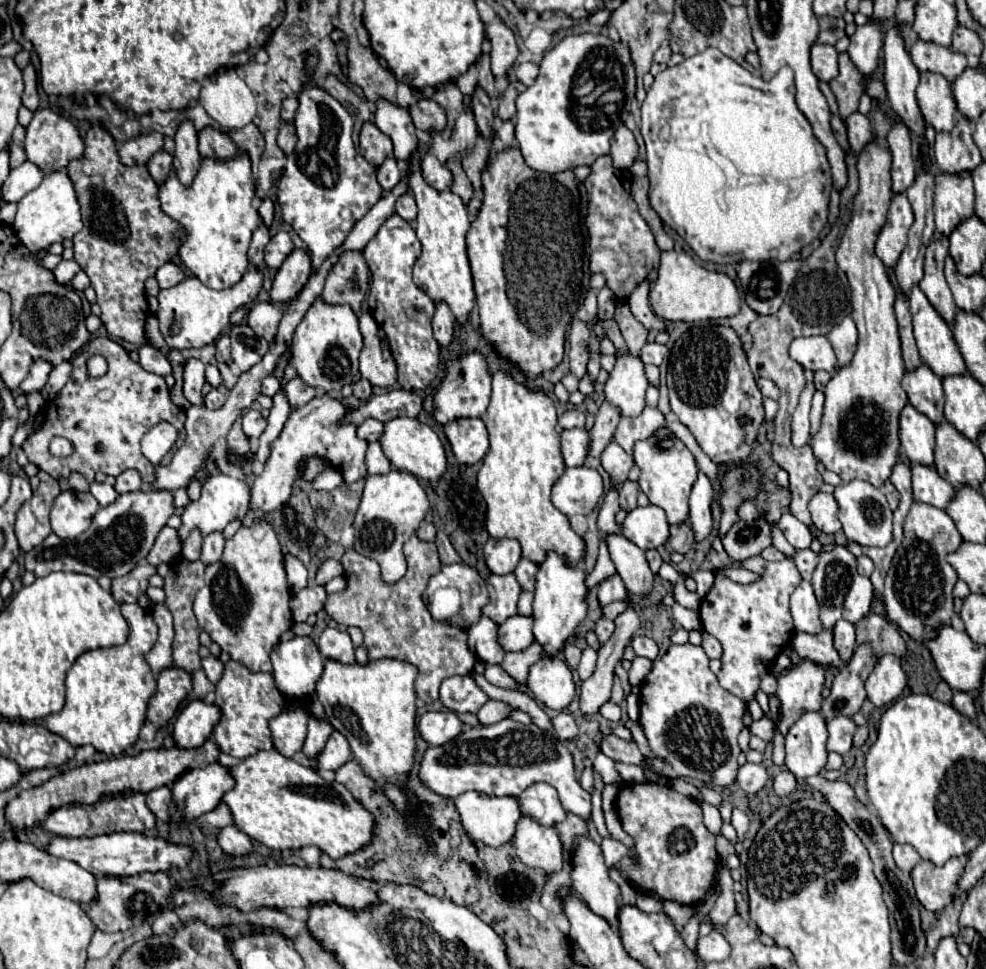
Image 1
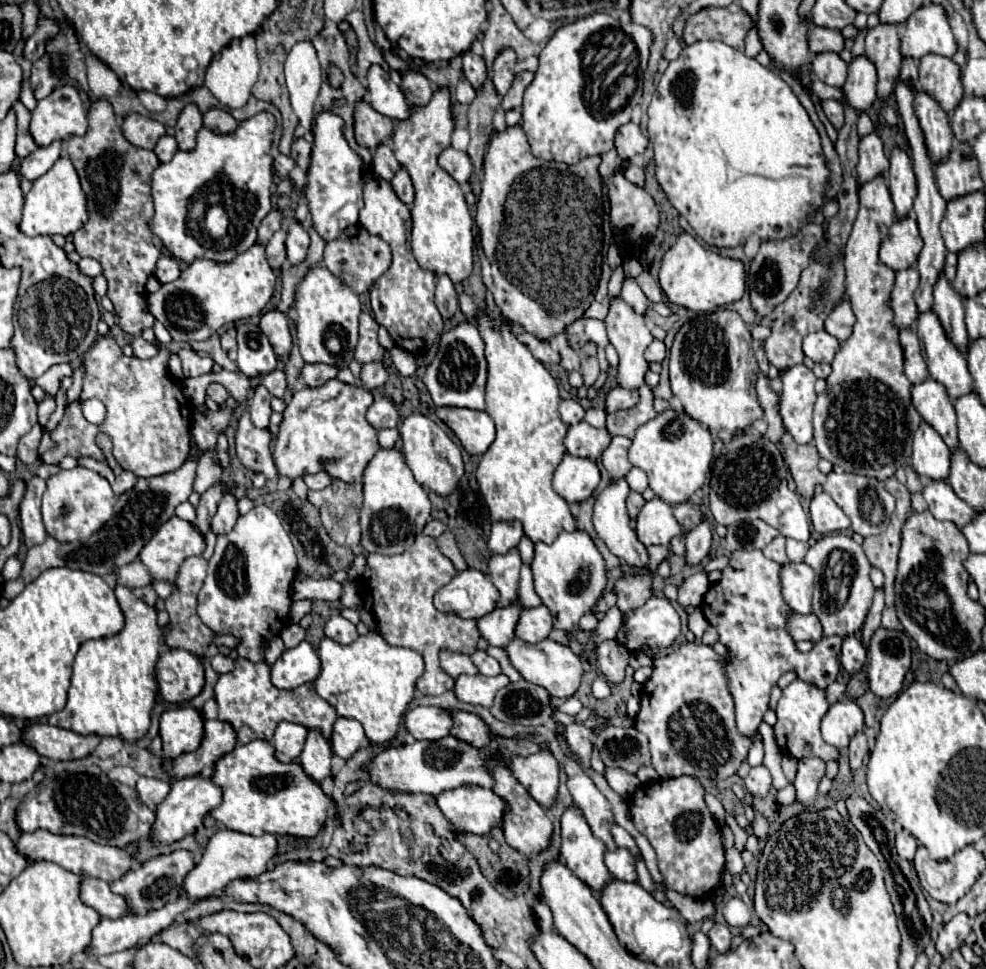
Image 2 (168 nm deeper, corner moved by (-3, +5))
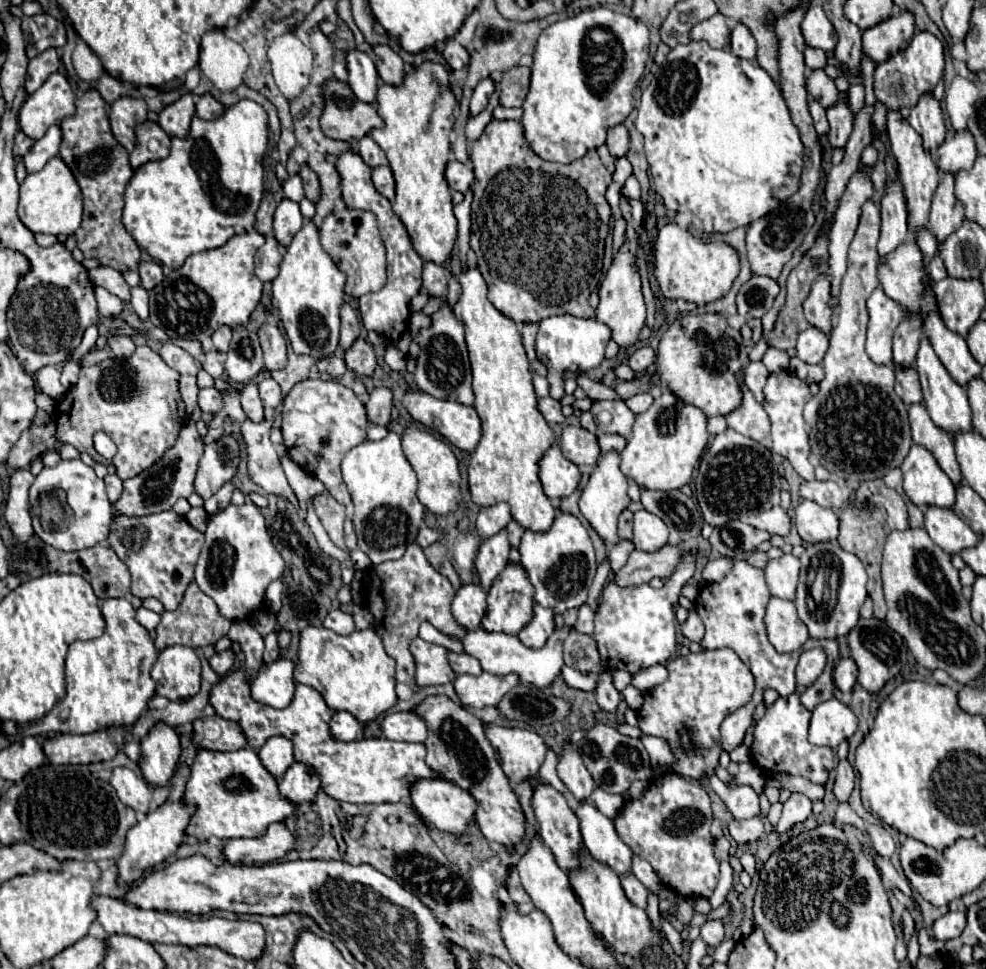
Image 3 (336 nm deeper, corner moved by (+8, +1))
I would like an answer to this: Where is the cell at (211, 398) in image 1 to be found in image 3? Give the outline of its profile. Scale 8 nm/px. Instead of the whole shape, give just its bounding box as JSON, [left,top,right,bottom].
[199,388,221,414]

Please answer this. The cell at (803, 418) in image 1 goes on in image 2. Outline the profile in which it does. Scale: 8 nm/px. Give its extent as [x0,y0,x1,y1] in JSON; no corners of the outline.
[782,364,816,444]

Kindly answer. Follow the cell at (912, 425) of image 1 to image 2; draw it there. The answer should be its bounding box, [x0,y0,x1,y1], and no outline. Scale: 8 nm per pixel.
[912,422,950,480]

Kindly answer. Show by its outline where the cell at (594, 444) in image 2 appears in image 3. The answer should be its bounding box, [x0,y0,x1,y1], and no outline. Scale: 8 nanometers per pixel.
[559,426,599,466]

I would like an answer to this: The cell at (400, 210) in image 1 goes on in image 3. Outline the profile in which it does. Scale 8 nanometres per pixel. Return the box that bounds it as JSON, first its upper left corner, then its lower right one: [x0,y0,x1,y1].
[373,166,395,202]

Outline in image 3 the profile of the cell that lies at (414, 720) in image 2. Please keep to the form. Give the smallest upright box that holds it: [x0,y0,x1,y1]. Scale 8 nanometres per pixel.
[381,712,427,742]

